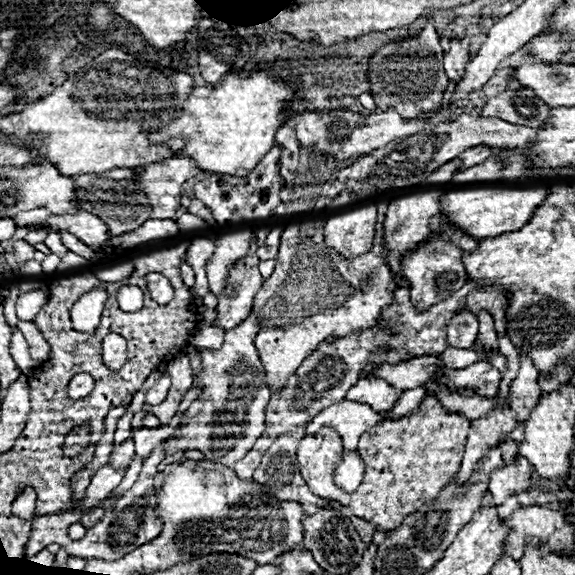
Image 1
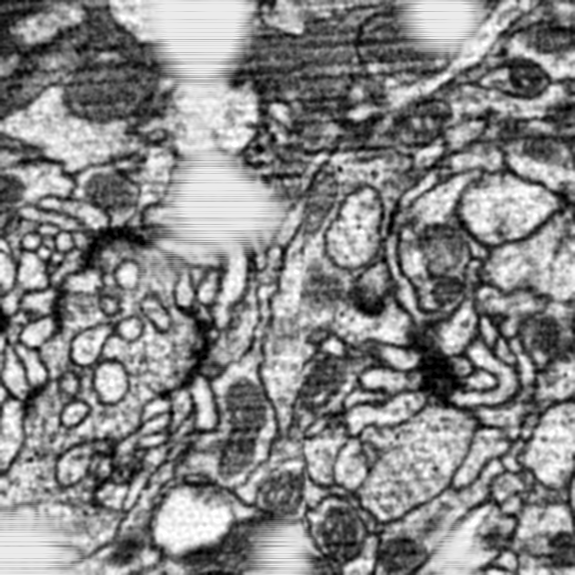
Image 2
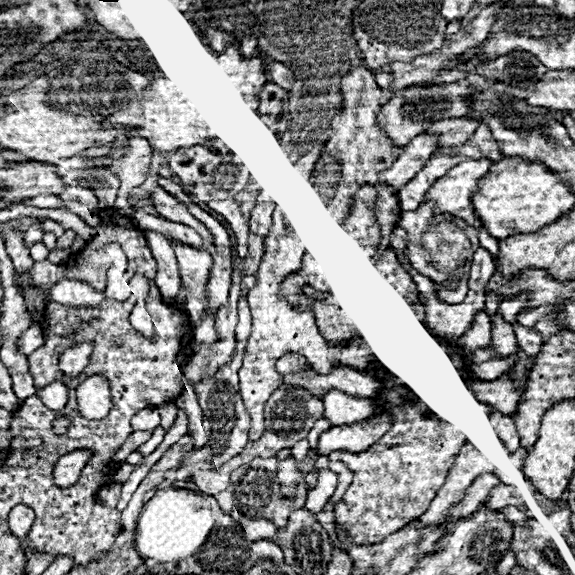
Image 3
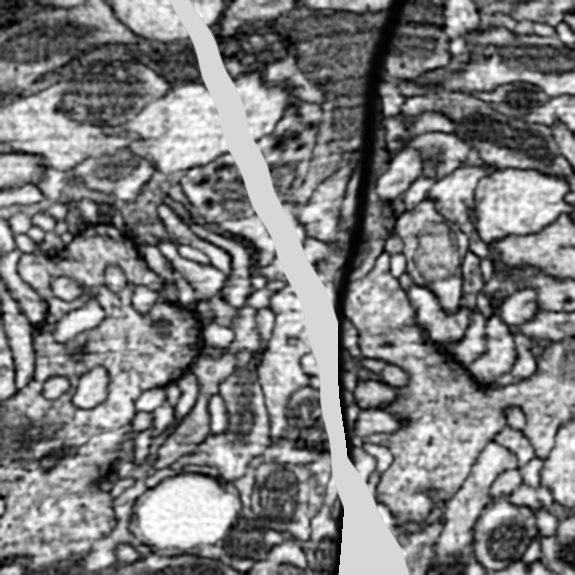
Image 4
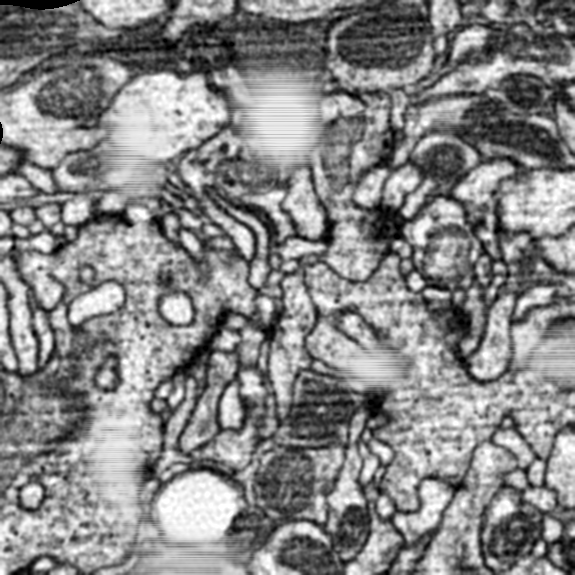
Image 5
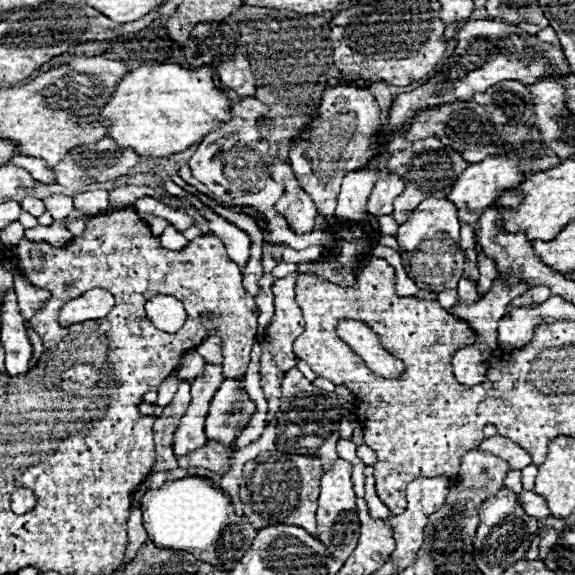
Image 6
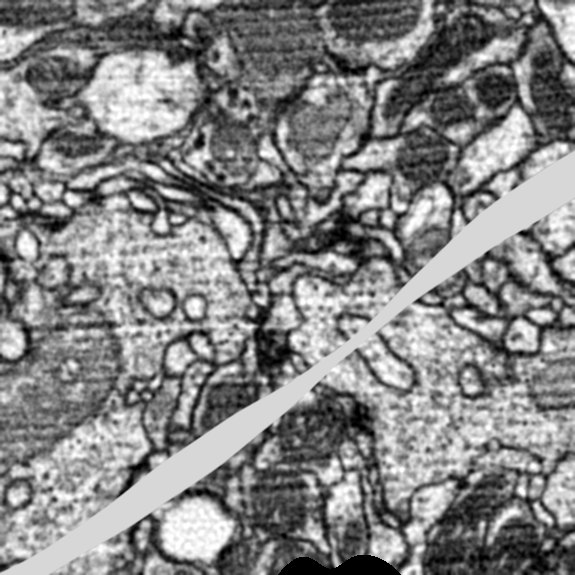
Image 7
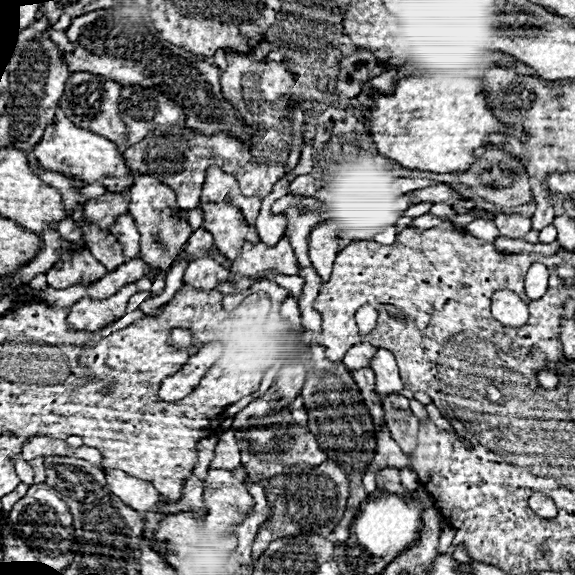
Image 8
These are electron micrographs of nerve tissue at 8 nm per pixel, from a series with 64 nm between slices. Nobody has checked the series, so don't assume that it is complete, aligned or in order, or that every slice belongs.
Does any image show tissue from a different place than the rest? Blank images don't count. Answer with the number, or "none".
none

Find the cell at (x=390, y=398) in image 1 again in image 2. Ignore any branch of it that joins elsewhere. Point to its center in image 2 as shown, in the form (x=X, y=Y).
(x=358, y=397)

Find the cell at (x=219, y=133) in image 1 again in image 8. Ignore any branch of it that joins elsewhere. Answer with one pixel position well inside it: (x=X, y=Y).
(x=432, y=125)

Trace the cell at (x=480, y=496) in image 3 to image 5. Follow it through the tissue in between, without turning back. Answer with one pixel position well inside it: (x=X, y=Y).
(x=518, y=479)

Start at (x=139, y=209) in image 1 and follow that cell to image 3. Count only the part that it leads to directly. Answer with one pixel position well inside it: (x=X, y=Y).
(x=76, y=172)

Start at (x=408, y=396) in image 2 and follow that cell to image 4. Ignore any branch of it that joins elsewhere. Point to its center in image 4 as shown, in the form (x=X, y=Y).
(x=375, y=421)

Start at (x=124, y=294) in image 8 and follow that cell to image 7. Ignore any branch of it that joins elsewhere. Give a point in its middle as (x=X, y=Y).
(x=521, y=337)

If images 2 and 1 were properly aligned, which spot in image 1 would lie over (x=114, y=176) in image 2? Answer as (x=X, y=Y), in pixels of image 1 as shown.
(x=112, y=184)

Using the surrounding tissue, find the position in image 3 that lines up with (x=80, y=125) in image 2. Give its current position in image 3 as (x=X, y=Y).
(x=68, y=116)

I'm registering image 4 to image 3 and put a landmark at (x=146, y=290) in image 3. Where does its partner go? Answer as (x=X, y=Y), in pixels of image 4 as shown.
(x=151, y=300)

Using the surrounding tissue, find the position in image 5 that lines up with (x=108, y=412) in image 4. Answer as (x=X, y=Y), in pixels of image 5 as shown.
(x=128, y=398)

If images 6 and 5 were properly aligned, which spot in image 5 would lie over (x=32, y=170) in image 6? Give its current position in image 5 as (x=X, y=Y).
(x=22, y=175)

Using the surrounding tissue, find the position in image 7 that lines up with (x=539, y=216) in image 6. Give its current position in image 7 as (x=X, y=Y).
(x=549, y=232)

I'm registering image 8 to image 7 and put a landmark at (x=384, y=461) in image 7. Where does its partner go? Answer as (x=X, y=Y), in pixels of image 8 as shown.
(x=188, y=462)

